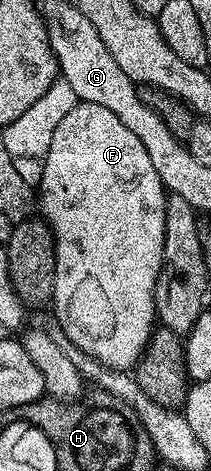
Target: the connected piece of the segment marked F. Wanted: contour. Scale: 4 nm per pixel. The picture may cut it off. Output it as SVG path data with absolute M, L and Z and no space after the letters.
M78 103L71 110L71 114L63 117L63 122L55 126L55 138L51 138L51 146L43 157L45 165L41 168L41 192L39 188L39 212L51 231L55 242L55 290L51 301L51 309L57 315L57 324L66 337L68 343L75 345L79 350L86 352L91 358L95 358L100 364L114 370L133 370L141 360L150 338L155 331L157 319L157 303L155 302L155 290L157 279L163 266L163 242L165 241L165 219L167 210L165 202L167 189L165 184L155 172L155 166L151 164L151 157L139 142L139 138L107 106L95 106L94 104Z

